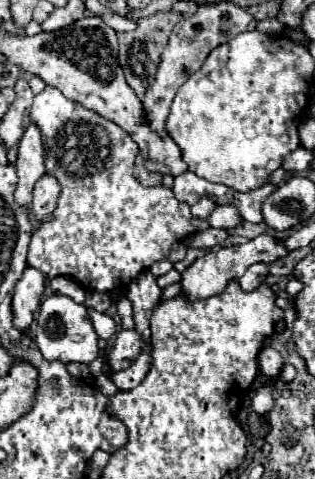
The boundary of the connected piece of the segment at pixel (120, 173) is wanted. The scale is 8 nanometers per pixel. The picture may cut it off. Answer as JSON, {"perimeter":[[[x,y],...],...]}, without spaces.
{"perimeter":[[[45,87],[39,95],[35,95],[35,101],[33,101],[33,107],[31,107],[29,117],[31,117],[31,123],[35,123],[35,125],[39,127],[39,131],[41,131],[41,135],[43,135],[43,143],[47,143],[47,145],[45,145],[45,171],[47,171],[49,175],[53,175],[53,177],[59,181],[59,185],[61,185],[59,203],[57,203],[57,209],[55,209],[55,213],[53,213],[55,217],[53,217],[51,221],[45,221],[45,223],[41,223],[41,225],[37,227],[37,231],[31,235],[31,245],[29,245],[29,253],[27,253],[27,263],[29,263],[31,267],[43,271],[45,277],[53,279],[53,277],[57,277],[57,275],[69,275],[71,279],[79,281],[85,291],[111,291],[111,289],[123,291],[123,289],[127,287],[127,283],[131,283],[131,279],[135,279],[135,275],[139,275],[143,269],[149,269],[153,263],[157,263],[157,261],[161,261],[161,259],[167,259],[169,249],[171,249],[173,243],[183,241],[183,239],[185,239],[189,233],[193,233],[193,231],[205,231],[205,229],[209,227],[207,221],[203,221],[203,219],[193,219],[193,217],[191,217],[191,211],[189,211],[189,205],[179,203],[179,201],[175,199],[175,195],[173,195],[171,189],[167,189],[167,187],[163,187],[163,185],[159,185],[159,187],[143,187],[143,185],[133,177],[135,153],[139,153],[139,147],[137,147],[137,143],[135,143],[119,125],[115,125],[115,123],[103,119],[101,115],[97,115],[95,111],[89,111],[89,109],[85,109],[83,105],[79,105],[79,103],[67,99],[67,97],[65,97],[59,89],[55,89],[55,87]]]}

